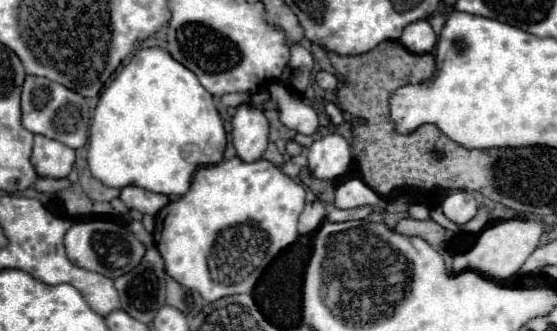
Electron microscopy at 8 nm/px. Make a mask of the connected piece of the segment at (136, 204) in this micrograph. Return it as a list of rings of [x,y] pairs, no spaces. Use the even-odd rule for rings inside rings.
[[[123,187],[121,189],[121,195],[119,199],[129,207],[129,209],[137,209],[141,213],[151,213],[155,215],[161,207],[165,207],[169,203],[169,197],[167,195],[159,195],[159,193],[151,193],[151,191],[145,191],[141,187]]]

